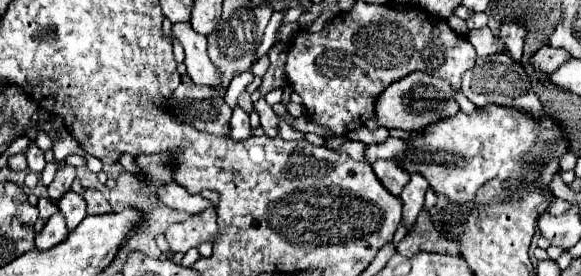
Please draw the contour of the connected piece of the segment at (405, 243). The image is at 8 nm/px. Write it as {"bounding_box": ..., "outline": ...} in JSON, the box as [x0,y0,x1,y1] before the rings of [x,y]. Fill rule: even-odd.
{"bounding_box":[397,212,459,258],"outline":[[[421,212],[411,234],[399,242],[397,252],[403,254],[405,258],[415,256],[419,252],[435,252],[435,254],[457,256],[459,254],[459,242],[445,240],[443,236],[439,236],[439,232],[435,230],[435,226],[429,220],[429,214]]]}

